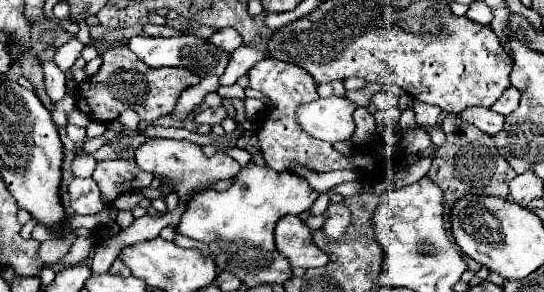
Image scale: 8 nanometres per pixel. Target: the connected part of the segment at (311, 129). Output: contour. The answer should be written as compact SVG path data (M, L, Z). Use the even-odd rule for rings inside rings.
M320 97L316 101L298 105L296 121L308 135L312 135L316 139L322 139L322 141L328 141L328 143L344 141L344 139L350 139L352 133L354 133L354 119L352 119L354 109L356 109L356 105L348 99L344 99L344 97L326 97L326 99Z

